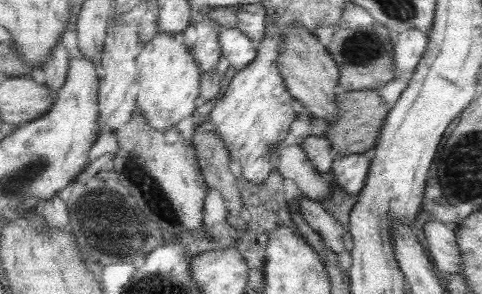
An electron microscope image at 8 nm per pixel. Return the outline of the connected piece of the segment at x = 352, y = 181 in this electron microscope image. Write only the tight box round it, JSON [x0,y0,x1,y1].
[329,153,367,196]

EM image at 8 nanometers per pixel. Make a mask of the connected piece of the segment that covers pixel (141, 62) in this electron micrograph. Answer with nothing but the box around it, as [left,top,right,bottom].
[134,33,221,130]

